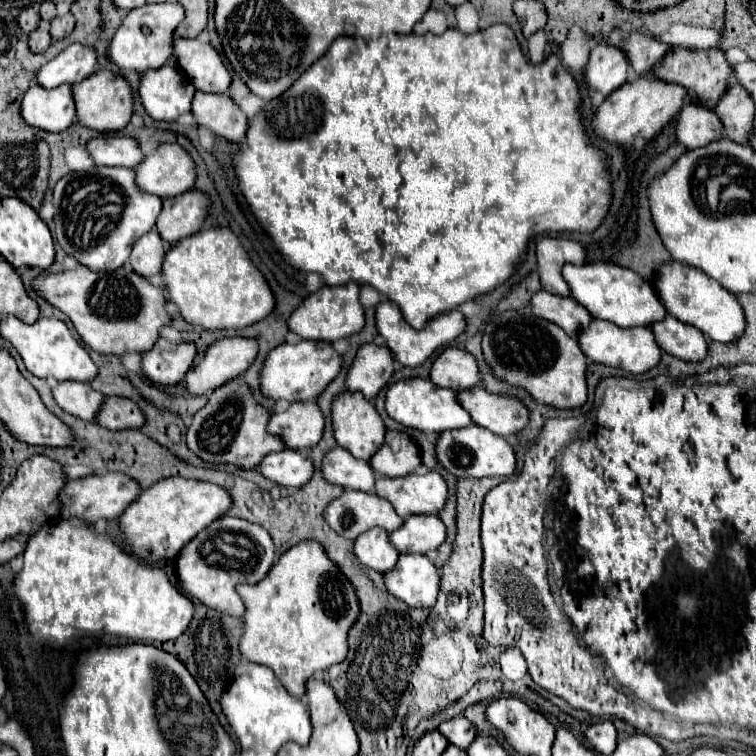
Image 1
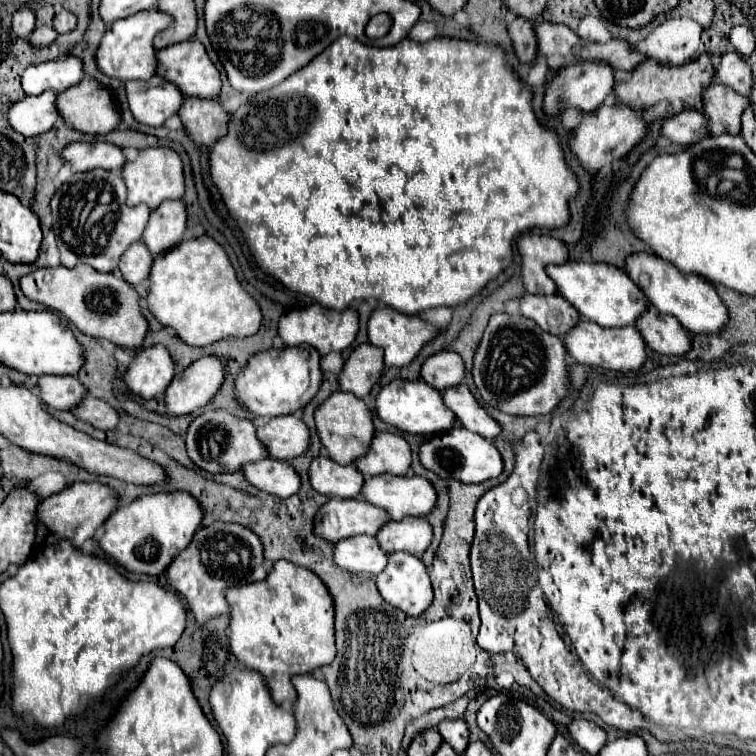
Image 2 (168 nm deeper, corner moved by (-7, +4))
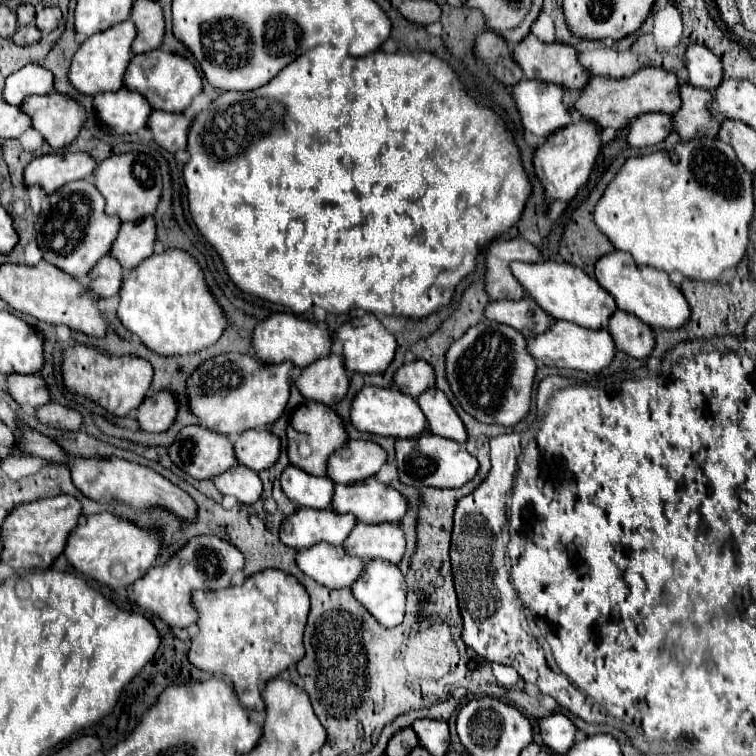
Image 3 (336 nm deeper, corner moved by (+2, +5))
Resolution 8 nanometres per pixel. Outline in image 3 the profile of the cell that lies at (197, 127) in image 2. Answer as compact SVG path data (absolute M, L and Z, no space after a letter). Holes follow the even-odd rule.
M154 111L148 119L148 127L154 133L154 141L172 153L178 149L186 149L190 125L192 117L186 117L184 113Z

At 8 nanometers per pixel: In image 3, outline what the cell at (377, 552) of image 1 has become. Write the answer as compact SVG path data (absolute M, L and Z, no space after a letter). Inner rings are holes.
M316 543L298 551L296 561L306 575L328 589L352 587L360 577L360 571L364 571L364 561L360 557L348 555L344 545Z

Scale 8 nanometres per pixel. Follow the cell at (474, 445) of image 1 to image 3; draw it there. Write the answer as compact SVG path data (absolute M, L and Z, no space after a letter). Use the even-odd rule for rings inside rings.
M428 431L412 439L398 439L396 465L398 465L398 477L406 485L414 485L414 487L428 485L428 487L440 487L440 489L444 487L454 489L468 483L480 467L476 457L472 457L458 441L450 441L446 437L438 437Z

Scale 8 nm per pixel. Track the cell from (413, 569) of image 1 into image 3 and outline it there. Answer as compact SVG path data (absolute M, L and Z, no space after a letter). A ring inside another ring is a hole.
M372 559L366 563L368 569L364 567L364 573L358 577L358 581L352 585L354 597L364 603L364 607L384 625L384 627L396 627L402 623L404 613L406 613L406 579L400 571L400 567L392 561L386 559Z

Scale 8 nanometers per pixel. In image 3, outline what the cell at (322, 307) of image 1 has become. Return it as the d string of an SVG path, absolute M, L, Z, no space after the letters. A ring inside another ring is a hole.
M272 313L264 321L260 321L258 327L254 329L252 345L254 345L256 357L260 357L262 361L280 363L280 361L290 359L296 367L304 369L312 365L314 361L318 361L320 357L330 355L330 347L332 347L330 339L332 337L330 337L326 323L320 323L314 319L302 319L292 313Z

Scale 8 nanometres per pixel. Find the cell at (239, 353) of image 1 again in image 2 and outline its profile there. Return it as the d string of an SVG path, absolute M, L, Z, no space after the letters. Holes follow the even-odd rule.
M201 358L197 362L193 362L189 368L185 368L181 374L177 372L175 378L171 380L171 384L165 390L165 406L167 406L167 414L169 416L187 416L199 408L203 408L219 390L221 382L223 382L223 364L219 358Z

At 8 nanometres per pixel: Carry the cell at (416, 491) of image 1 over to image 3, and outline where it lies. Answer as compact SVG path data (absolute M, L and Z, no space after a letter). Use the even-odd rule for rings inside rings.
M370 477L366 481L336 485L332 509L336 513L352 513L360 523L398 523L408 509L408 499L394 487Z

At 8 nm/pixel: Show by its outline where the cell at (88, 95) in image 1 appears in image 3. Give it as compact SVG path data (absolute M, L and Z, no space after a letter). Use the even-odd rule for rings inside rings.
M58 91L42 97L26 97L22 107L32 117L32 127L38 129L54 149L70 145L86 123L84 105Z

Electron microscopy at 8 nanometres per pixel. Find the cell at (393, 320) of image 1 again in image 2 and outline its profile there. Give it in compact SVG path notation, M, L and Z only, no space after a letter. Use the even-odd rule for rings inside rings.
M377 308L367 322L369 344L383 348L385 368L407 366L435 334L437 334L437 328L423 322L419 316L405 316L405 314L399 314L397 310L393 310L393 308Z

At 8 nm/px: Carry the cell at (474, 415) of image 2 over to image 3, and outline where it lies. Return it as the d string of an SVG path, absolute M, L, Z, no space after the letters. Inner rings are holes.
M432 387L432 389L424 391L416 401L420 403L420 409L424 411L424 415L428 419L430 433L440 435L440 437L448 437L448 439L454 439L460 443L468 441L466 427L460 421L456 409L452 407L452 403L448 401L444 391Z

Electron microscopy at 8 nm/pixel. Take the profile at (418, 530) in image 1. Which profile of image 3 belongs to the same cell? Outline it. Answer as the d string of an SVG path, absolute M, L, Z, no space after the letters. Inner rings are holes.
M358 523L346 537L344 547L362 559L382 557L400 563L406 549L406 535L400 523Z

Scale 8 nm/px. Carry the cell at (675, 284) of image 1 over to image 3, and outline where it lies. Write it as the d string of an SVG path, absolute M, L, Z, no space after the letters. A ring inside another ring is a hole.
M612 251L598 259L596 263L596 281L604 289L608 289L618 303L618 309L628 311L636 317L640 317L646 325L652 329L680 329L688 323L688 317L692 315L692 309L680 291L678 285L672 283L668 273L658 271L648 265L636 265L636 261L630 257L630 253L624 251Z

